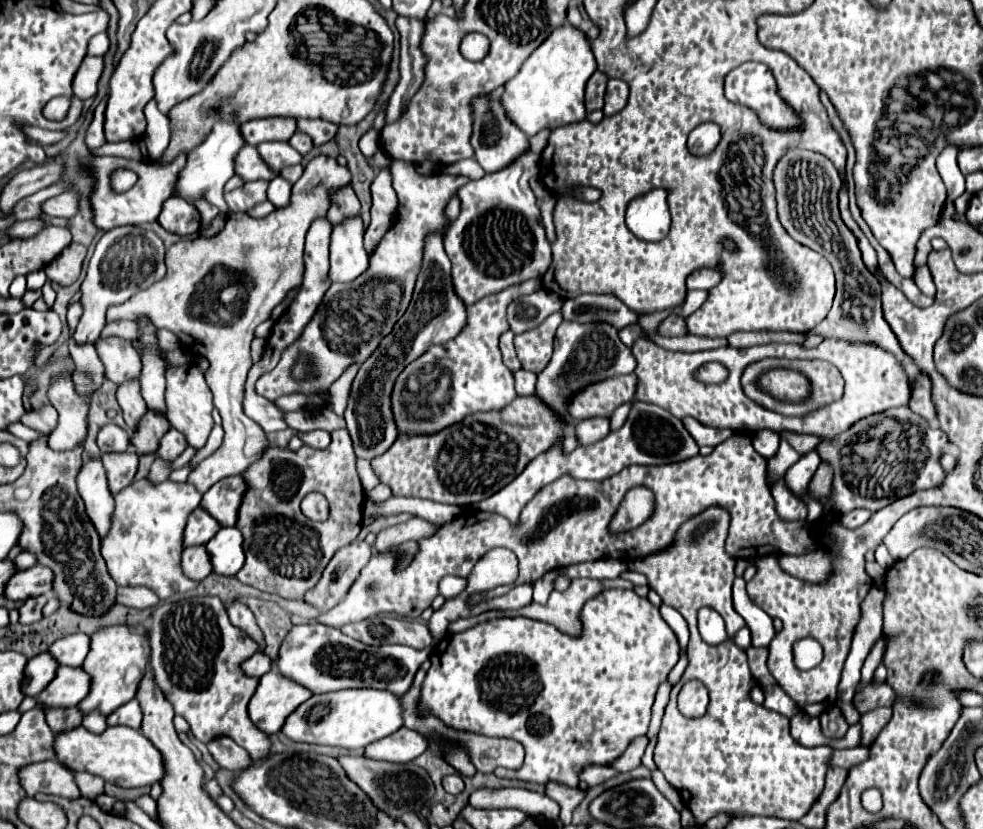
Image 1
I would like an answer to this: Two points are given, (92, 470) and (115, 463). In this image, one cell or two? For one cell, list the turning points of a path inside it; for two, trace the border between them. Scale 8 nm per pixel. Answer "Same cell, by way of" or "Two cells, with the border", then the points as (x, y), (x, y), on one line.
Two cells, with the border (101, 457), (102, 464), (104, 465), (106, 471), (108, 488), (113, 495)

